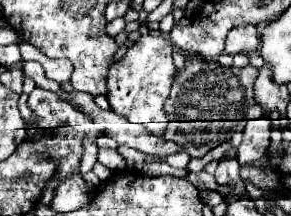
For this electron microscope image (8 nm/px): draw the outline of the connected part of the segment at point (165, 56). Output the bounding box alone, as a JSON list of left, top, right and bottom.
[107,36,175,122]

